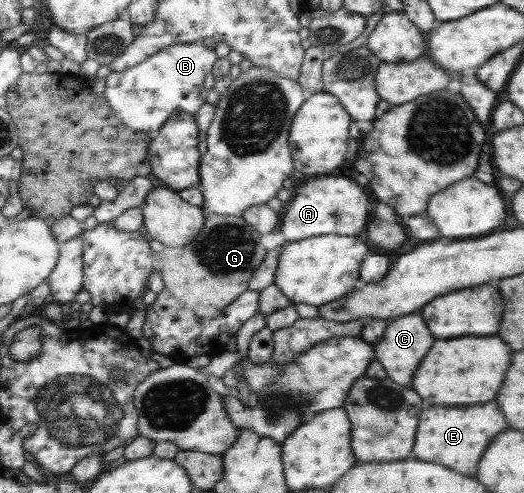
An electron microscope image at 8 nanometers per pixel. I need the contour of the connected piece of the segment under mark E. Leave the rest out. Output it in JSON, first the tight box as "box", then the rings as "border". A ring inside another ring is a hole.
{"box":[411,401,506,475],"border":[[[486,401],[482,405],[470,405],[464,409],[450,409],[450,407],[444,409],[440,405],[432,405],[424,409],[418,417],[411,458],[440,463],[462,475],[474,475],[480,453],[490,443],[490,437],[494,437],[494,433],[502,431],[504,427],[506,427],[504,417],[494,405],[494,401]]]}

